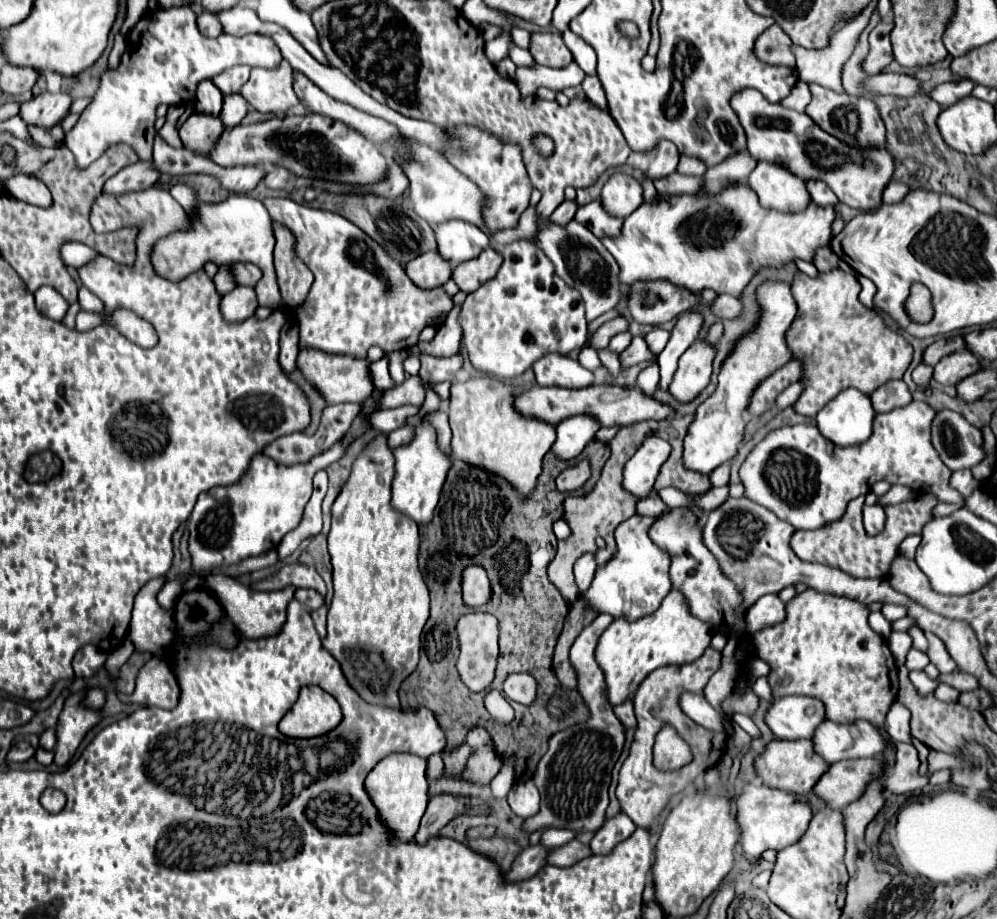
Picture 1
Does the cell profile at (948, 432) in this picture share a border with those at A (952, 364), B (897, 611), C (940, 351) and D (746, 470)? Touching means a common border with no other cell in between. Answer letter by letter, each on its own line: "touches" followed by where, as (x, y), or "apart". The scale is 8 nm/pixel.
A: apart
B: apart
C: apart
D: touches (935, 448)

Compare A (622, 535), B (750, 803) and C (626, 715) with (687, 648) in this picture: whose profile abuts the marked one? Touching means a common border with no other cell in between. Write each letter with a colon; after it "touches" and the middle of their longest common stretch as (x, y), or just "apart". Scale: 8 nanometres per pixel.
A: touches (647, 614)
B: apart
C: touches (622, 701)

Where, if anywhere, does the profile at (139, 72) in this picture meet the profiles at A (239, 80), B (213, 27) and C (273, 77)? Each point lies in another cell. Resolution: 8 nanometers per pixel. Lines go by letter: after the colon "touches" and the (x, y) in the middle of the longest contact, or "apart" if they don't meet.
A: touches (232, 66)
B: touches (202, 33)
C: touches (267, 68)

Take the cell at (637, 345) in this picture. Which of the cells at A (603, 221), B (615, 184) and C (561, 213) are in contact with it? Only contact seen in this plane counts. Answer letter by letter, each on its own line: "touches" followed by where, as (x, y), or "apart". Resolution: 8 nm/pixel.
A: apart
B: apart
C: apart

